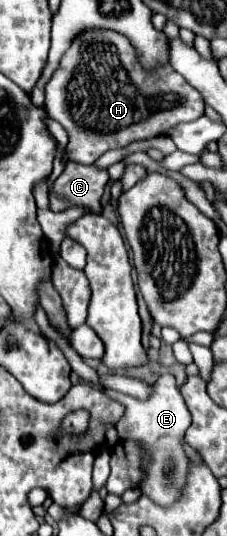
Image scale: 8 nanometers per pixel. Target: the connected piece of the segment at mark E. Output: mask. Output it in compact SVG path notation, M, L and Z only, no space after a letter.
M164 374L154 384L154 392L148 400L136 400L132 396L120 394L116 390L104 390L110 398L120 400L126 406L126 414L116 424L120 440L134 440L144 448L142 454L142 468L144 468L144 480L140 484L142 494L146 494L152 502L160 506L170 506L176 500L180 500L184 486L186 486L186 474L190 468L190 460L182 446L182 436L190 426L190 412L184 404L184 398L180 396L180 390L176 388L174 376Z

